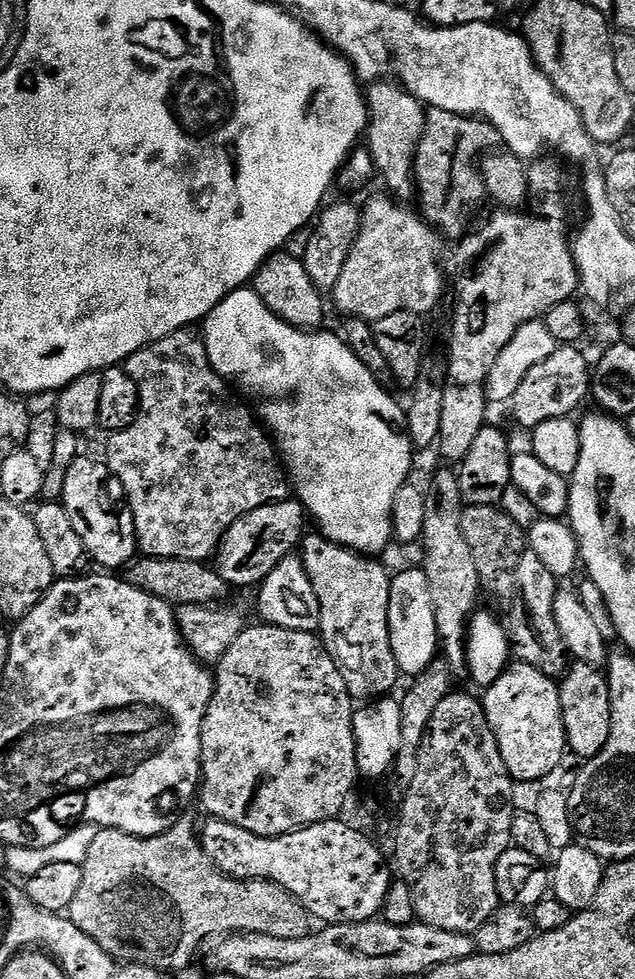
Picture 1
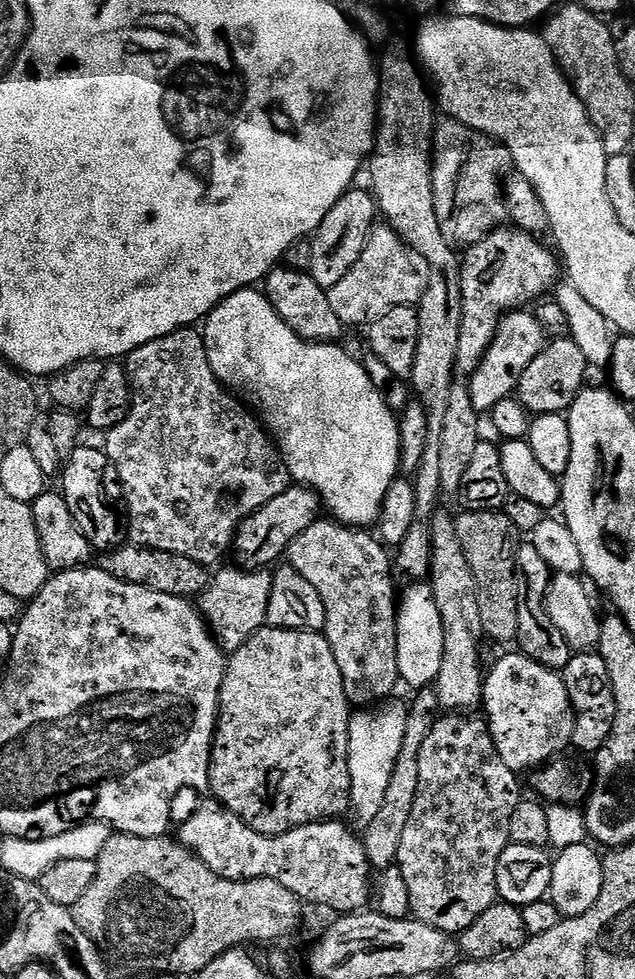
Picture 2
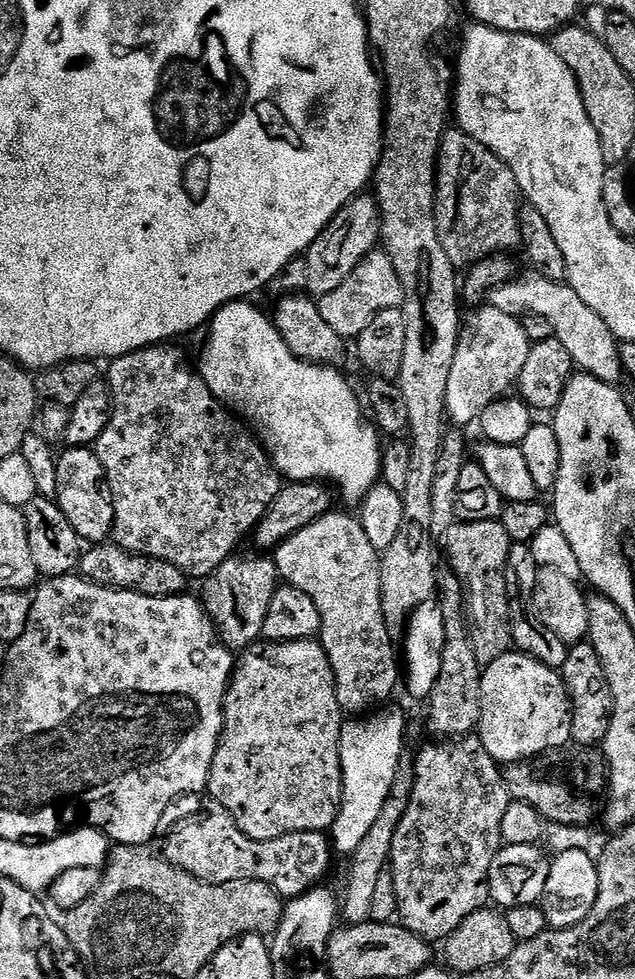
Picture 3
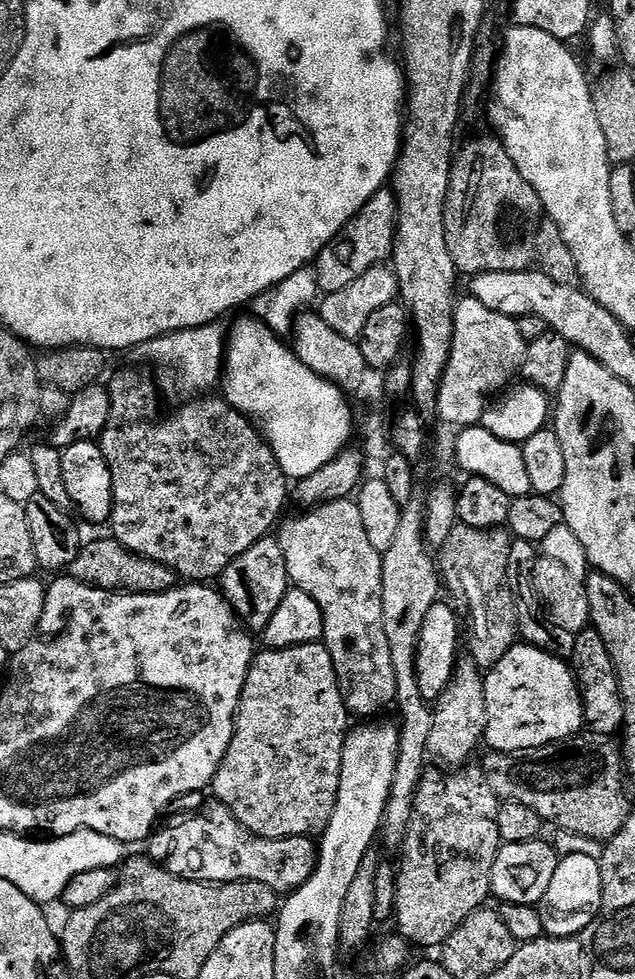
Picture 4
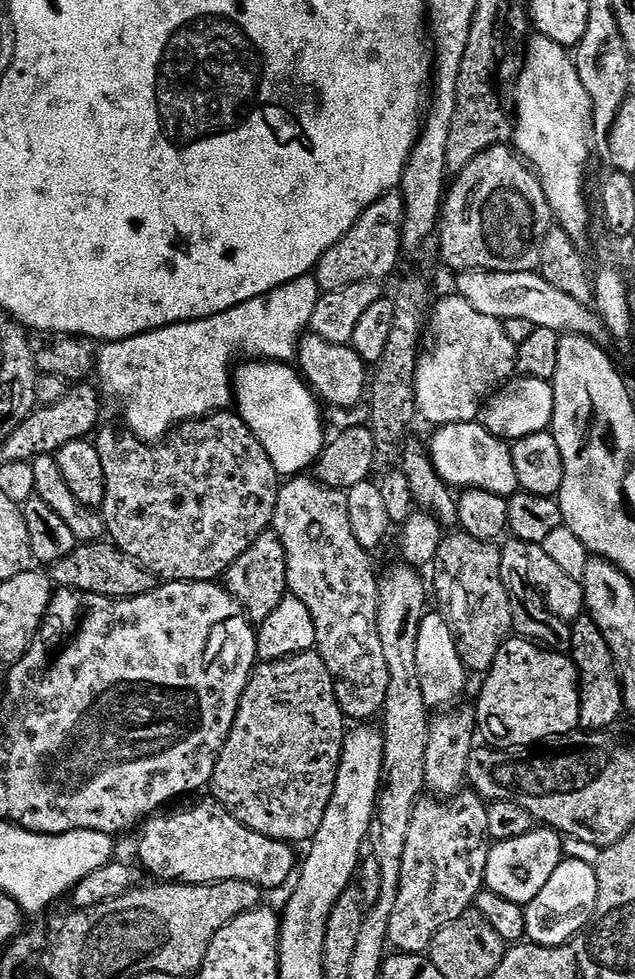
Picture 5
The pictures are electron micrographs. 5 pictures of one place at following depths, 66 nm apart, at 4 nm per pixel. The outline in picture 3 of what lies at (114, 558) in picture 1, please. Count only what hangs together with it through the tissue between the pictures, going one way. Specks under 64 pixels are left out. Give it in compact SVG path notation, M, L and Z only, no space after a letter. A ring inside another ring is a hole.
M68 446L68 449L58 456L56 479L59 480L60 509L79 530L81 537L88 542L107 541L114 532L116 506L109 485L108 488L104 485L106 469L101 453L88 446Z

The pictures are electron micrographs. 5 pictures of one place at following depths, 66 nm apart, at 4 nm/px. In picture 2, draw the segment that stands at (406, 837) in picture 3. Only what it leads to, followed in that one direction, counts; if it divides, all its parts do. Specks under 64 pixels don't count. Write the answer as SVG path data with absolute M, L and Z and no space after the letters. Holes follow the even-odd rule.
M444 714L434 722L433 729L427 735L419 751L419 779L417 798L414 800L414 808L410 813L410 820L406 823L406 830L403 831L402 842L399 843L398 854L395 860L395 867L402 870L402 878L406 878L406 890L410 890L410 906L412 907L411 915L420 920L426 926L434 926L434 930L451 932L459 934L474 926L490 906L498 903L498 893L496 891L496 871L498 862L502 854L508 848L510 843L508 835L510 834L510 817L514 815L514 810L520 804L522 793L520 793L520 784L517 773L502 762L498 750L494 746L494 738L488 729L488 721L480 714Z

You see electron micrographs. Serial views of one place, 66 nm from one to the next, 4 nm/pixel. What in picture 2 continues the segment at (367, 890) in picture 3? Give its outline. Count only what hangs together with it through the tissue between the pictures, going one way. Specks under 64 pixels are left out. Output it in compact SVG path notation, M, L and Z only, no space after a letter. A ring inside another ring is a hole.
M431 687L419 689L413 696L415 696L414 700L409 703L405 737L402 748L399 750L394 772L391 774L390 787L386 790L385 801L382 802L377 817L365 825L362 834L368 861L372 864L373 869L380 872L391 867L397 858L399 843L402 842L403 831L406 830L406 823L410 820L414 800L417 798L419 751L422 750L422 745L427 735L430 734L430 730L433 729L434 722L440 717L441 706L435 689Z

